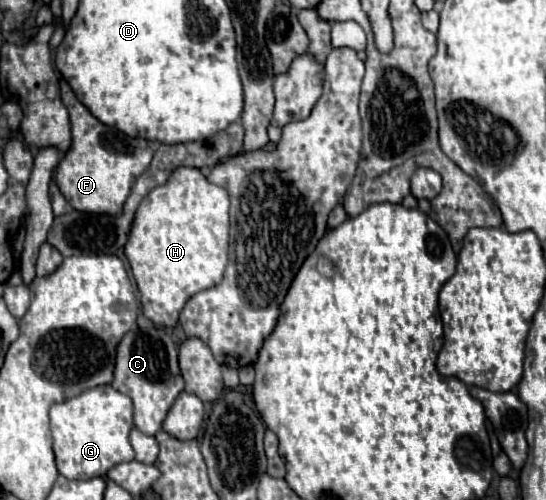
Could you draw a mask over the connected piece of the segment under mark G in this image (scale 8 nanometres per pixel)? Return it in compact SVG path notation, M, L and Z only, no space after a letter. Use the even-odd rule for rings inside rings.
M110 385L92 387L80 395L54 403L50 407L50 431L54 439L54 457L60 475L70 480L105 476L118 463L132 461L128 433L132 429L132 399Z

